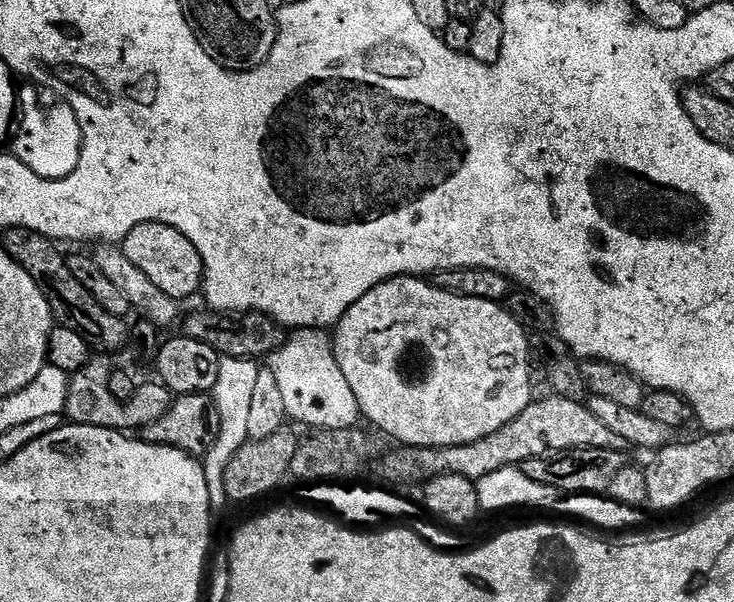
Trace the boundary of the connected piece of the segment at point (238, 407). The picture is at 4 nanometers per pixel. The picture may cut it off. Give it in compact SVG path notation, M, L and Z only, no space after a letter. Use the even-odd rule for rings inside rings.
M233 356L223 357L218 366L218 382L214 382L210 395L212 401L216 403L220 429L214 446L210 446L208 453L202 457L204 473L206 474L206 486L210 490L210 502L213 509L216 510L220 510L223 504L227 505L229 503L226 486L224 485L226 466L230 466L230 458L234 458L234 454L238 454L238 450L242 450L242 446L249 441L248 416L260 369L261 365L256 360L234 358Z

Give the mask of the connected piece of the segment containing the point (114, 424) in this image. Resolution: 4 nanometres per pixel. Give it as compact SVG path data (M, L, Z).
M96 354L86 362L86 366L82 366L82 370L71 373L63 415L73 424L109 428L125 434L150 426L150 422L158 422L158 418L170 410L173 392L159 382L141 383L129 400L114 398L114 394L110 394L110 374L114 370L112 360L111 355Z

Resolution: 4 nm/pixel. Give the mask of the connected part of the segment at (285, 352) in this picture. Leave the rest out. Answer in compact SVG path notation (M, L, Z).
M297 328L285 339L284 345L277 352L266 358L266 367L274 374L274 382L278 382L280 393L288 420L297 420L305 424L308 430L346 430L357 427L361 423L358 398L354 398L354 390L350 390L350 382L342 375L342 366L338 366L338 358L332 349L332 336L322 328Z

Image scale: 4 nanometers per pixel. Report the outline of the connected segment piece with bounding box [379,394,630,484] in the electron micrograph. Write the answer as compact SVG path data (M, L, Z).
M548 394L545 400L533 399L518 418L506 422L502 430L494 430L494 434L486 438L449 448L400 446L397 447L397 452L390 453L379 464L381 463L380 472L386 479L401 480L404 484L412 484L415 480L427 482L447 472L478 482L503 468L522 466L530 458L579 452L581 448L627 453L630 445L626 438L620 438L618 434L614 434L614 430L610 430L610 426L605 426L596 415L590 414L587 403L579 404L570 398Z

